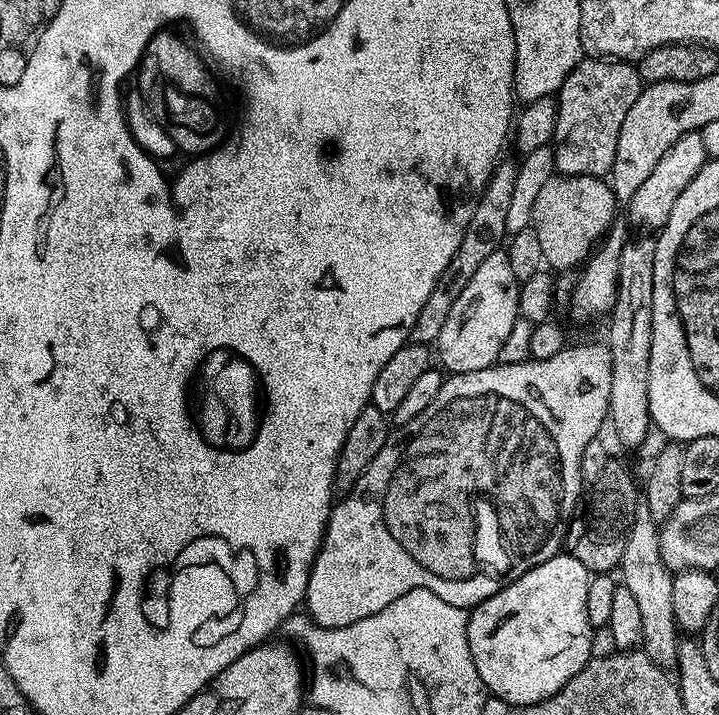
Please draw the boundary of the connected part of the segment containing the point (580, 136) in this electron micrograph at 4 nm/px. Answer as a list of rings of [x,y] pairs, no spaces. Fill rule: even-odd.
[[[582,58],[570,70],[566,82],[562,82],[555,97],[557,102],[557,128],[554,143],[551,145],[556,159],[555,171],[562,176],[607,177],[612,170],[615,151],[618,148],[619,131],[626,114],[634,105],[642,89],[639,67],[635,63],[611,58]]]

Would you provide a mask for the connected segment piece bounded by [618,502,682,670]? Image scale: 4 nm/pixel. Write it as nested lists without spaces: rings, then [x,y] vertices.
[[[643,502],[637,503],[634,522],[630,526],[630,534],[626,538],[626,550],[622,550],[619,579],[630,595],[638,602],[638,611],[642,617],[642,634],[644,635],[643,651],[648,653],[656,665],[665,670],[675,669],[678,658],[678,646],[681,635],[674,618],[674,573],[662,562],[660,550],[660,524],[650,514]]]

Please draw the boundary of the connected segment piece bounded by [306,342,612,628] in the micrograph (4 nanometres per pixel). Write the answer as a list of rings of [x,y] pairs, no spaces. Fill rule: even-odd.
[[[600,342],[582,344],[578,348],[565,346],[545,360],[529,358],[521,364],[497,362],[490,368],[449,375],[442,390],[438,390],[438,398],[434,398],[434,402],[430,402],[430,406],[426,406],[418,418],[389,431],[386,446],[378,450],[378,458],[366,466],[362,478],[358,478],[353,488],[335,501],[328,522],[324,525],[324,541],[320,543],[320,552],[312,563],[312,573],[308,575],[306,609],[312,615],[311,623],[317,628],[341,628],[362,622],[362,618],[370,618],[370,614],[386,610],[394,598],[402,598],[402,594],[415,588],[425,588],[438,594],[438,598],[442,598],[442,602],[450,602],[450,606],[471,610],[484,600],[489,600],[509,581],[522,578],[522,574],[534,566],[561,555],[568,535],[568,523],[582,499],[582,485],[585,483],[582,478],[582,454],[586,446],[590,446],[590,442],[601,435],[600,427],[603,424],[605,427],[608,420],[611,369],[610,350],[607,343]],[[488,496],[496,496],[496,508],[488,501]]]

